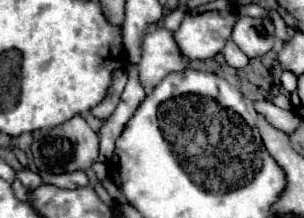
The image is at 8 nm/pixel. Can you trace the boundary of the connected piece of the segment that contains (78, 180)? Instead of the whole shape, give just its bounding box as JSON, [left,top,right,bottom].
[39,171,89,189]

